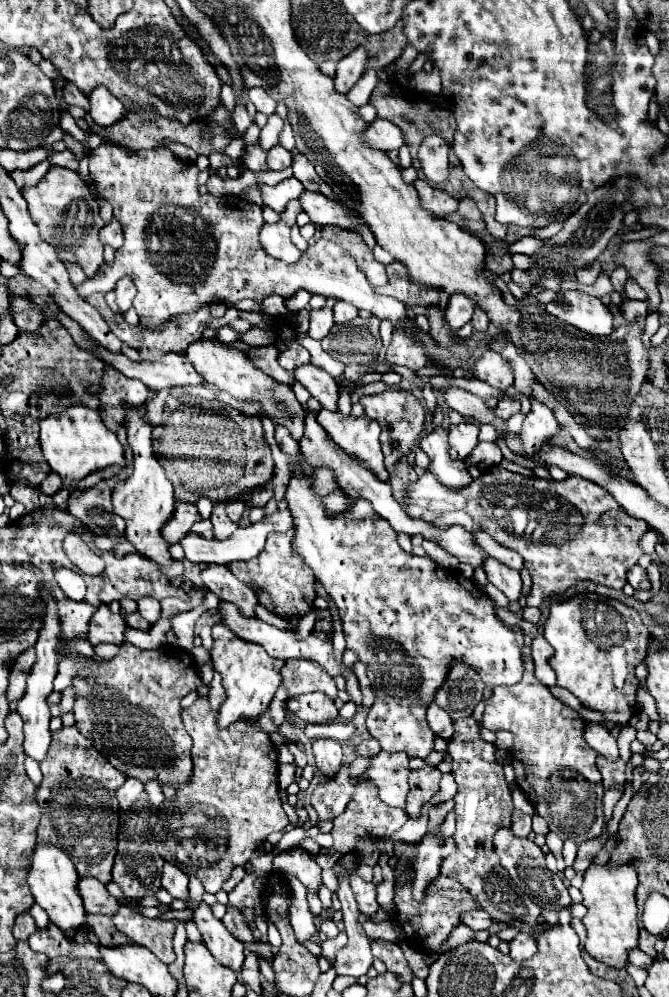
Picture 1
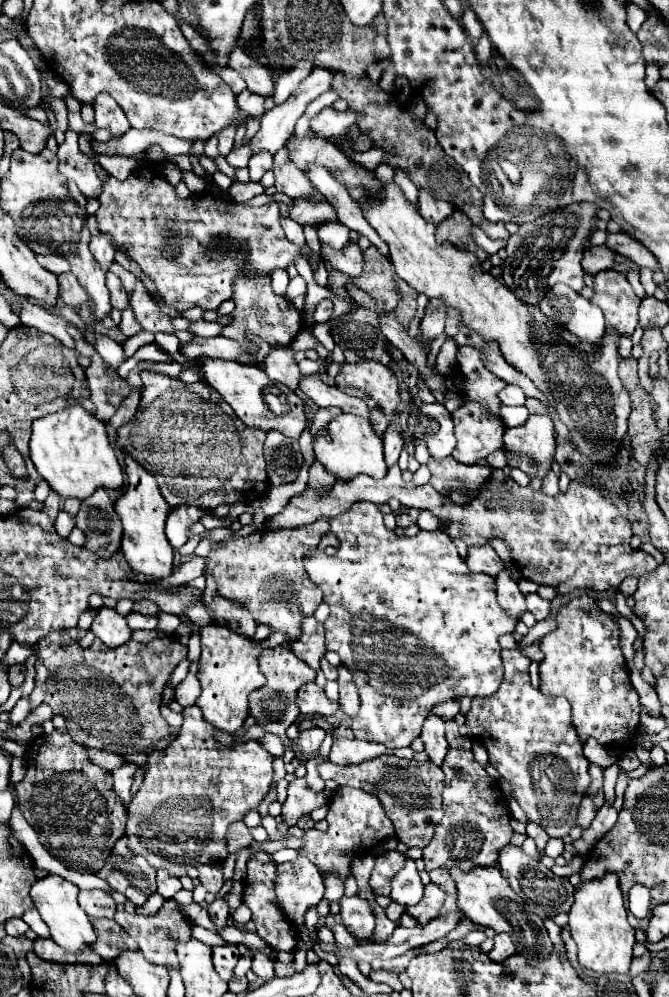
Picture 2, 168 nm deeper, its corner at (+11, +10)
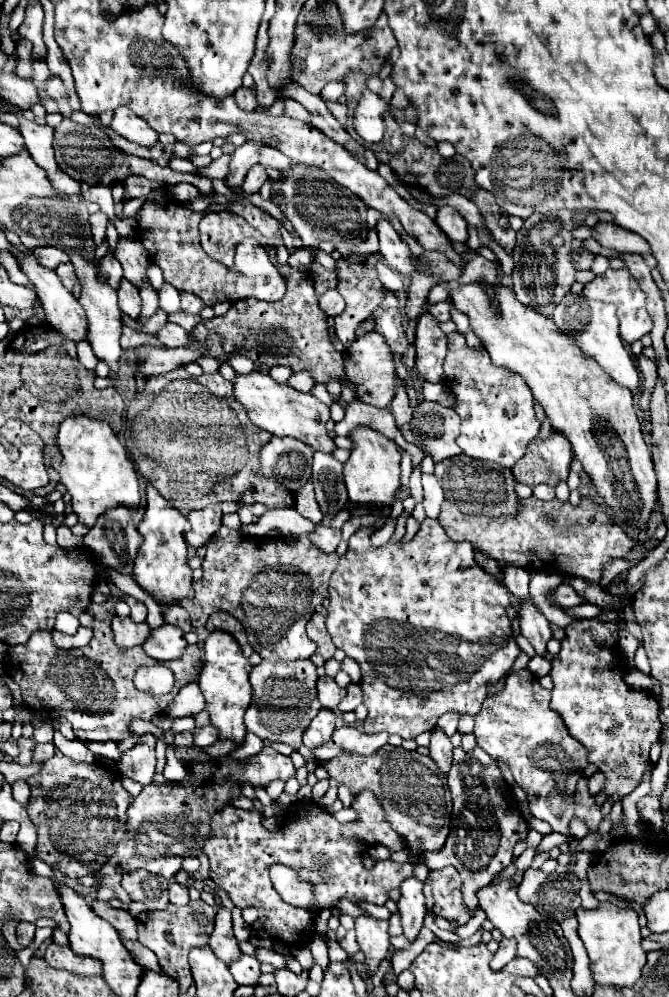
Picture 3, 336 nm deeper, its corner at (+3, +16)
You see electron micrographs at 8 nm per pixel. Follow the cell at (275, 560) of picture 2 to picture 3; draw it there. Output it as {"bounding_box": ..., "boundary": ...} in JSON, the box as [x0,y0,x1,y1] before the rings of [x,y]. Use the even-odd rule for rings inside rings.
{"bounding_box":[181,525,337,660],"boundary":[[[222,525],[207,545],[207,556],[203,560],[203,578],[201,582],[193,582],[195,598],[193,600],[181,600],[181,606],[189,612],[193,628],[203,628],[209,616],[215,610],[229,612],[231,616],[237,616],[241,626],[245,628],[249,636],[249,644],[253,644],[253,650],[263,660],[305,660],[311,658],[317,644],[307,638],[305,624],[313,616],[315,608],[323,604],[327,594],[327,584],[331,572],[337,568],[337,554],[325,554],[319,548],[315,548],[309,538],[303,536],[277,536],[277,538],[263,538],[257,542],[251,542],[248,535],[231,530]],[[235,576],[239,576],[243,582],[235,582]]]}

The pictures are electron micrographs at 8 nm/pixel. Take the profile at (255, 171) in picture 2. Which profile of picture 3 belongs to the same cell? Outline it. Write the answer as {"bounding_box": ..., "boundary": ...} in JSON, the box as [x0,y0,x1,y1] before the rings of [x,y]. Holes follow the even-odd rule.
{"bounding_box":[239,164,267,194],"boundary":[[[255,164],[255,166],[249,170],[247,178],[243,180],[243,184],[241,184],[239,188],[241,188],[241,192],[245,192],[245,194],[255,194],[255,192],[259,192],[259,188],[263,186],[265,180],[267,180],[265,168],[263,168],[261,164]]]}

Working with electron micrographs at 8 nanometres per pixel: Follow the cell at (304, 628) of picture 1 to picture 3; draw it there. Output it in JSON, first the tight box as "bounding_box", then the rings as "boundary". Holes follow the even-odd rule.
{"bounding_box":[199,632,251,744],"boundary":[[[213,632],[205,640],[205,664],[199,676],[199,688],[205,698],[205,710],[209,712],[211,724],[219,732],[219,740],[231,740],[235,744],[243,744],[245,740],[245,724],[243,714],[251,704],[251,684],[249,684],[251,664],[241,654],[239,644],[227,632]]]}

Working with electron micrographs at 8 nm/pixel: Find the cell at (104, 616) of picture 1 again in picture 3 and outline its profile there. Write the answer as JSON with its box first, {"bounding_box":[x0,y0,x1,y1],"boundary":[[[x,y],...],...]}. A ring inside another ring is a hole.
{"bounding_box":[113,618,151,648],"boundary":[[[113,618],[113,634],[114,641],[119,648],[133,648],[133,646],[141,646],[147,638],[149,638],[151,628],[147,626],[147,622],[137,624],[131,618]]]}

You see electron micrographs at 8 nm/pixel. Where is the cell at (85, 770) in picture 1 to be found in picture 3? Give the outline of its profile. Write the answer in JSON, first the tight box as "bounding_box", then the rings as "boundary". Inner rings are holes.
{"bounding_box":[27,750,133,878],"boundary":[[[57,750],[27,784],[31,786],[27,810],[39,832],[35,856],[69,878],[95,874],[127,832],[125,812],[133,798],[125,790],[117,792],[117,774],[111,774],[103,764],[73,762]]]}

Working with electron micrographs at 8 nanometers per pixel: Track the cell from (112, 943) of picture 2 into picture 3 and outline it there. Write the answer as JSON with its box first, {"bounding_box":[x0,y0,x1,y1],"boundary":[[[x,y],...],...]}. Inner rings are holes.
{"bounding_box":[123,940,161,972],"boundary":[[[123,940],[123,944],[125,944],[125,948],[129,948],[131,956],[137,960],[137,964],[141,964],[147,970],[161,972],[161,966],[157,964],[157,956],[153,956],[153,952],[149,948],[145,948],[139,942],[131,942],[131,940]]]}

